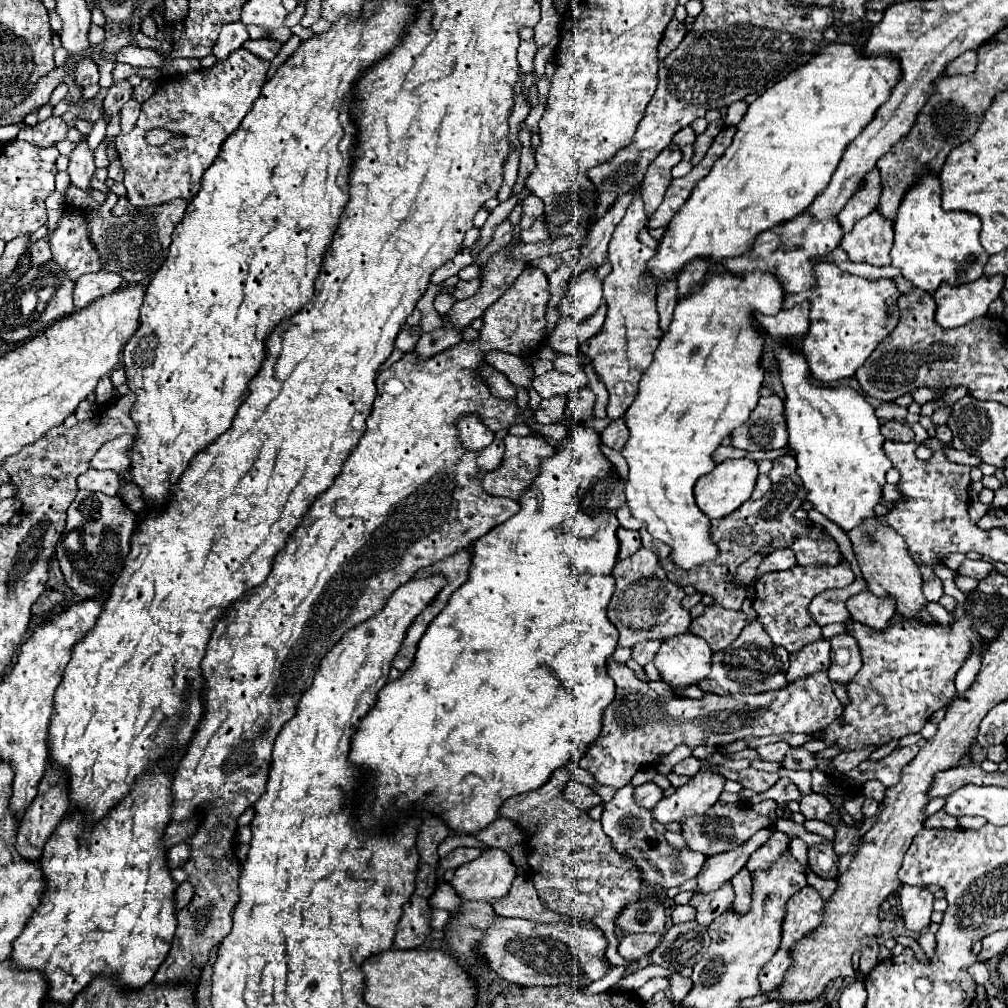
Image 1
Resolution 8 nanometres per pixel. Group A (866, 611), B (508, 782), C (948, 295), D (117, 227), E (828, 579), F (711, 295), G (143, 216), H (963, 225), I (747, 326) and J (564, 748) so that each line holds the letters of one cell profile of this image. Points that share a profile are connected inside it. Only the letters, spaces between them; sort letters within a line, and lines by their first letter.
A
B J
C
D G
E
F I
H

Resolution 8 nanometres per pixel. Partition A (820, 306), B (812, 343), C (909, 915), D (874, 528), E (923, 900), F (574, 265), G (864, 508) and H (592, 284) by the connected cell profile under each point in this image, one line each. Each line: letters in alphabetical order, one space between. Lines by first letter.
A B
C E
D
F
G
H

